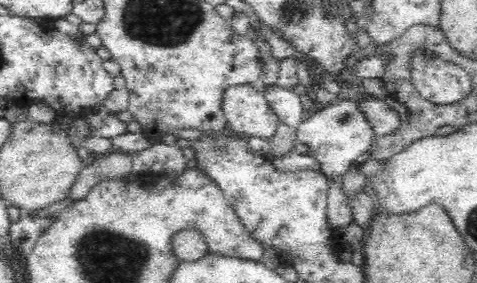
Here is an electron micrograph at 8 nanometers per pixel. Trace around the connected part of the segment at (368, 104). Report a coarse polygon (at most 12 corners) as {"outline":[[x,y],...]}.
{"outline":[[363,96],[358,108],[375,136],[401,126],[383,99]]}

